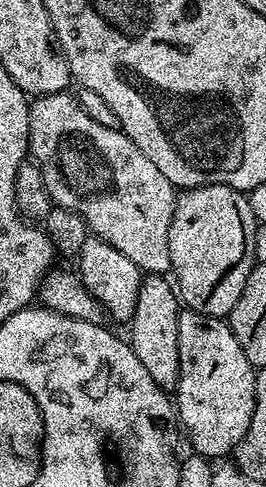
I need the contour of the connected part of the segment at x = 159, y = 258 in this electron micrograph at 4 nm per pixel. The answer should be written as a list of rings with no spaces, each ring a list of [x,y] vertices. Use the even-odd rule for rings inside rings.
[[[71,92],[51,93],[37,97],[30,105],[30,135],[28,151],[31,160],[42,171],[46,191],[53,206],[69,209],[83,217],[89,234],[101,237],[110,247],[118,247],[130,263],[134,263],[144,275],[164,275],[172,268],[170,263],[170,219],[174,219],[174,207],[178,190],[176,186],[134,147],[134,143],[120,129],[102,127],[94,123],[80,106],[79,96]]]

